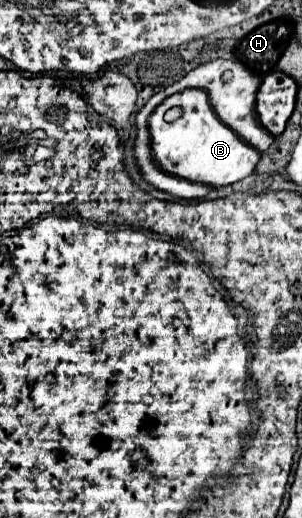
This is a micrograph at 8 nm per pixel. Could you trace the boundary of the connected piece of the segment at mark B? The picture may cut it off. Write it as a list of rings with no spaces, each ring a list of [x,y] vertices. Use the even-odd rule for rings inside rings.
[[[186,89],[182,93],[174,93],[172,97],[164,99],[148,117],[148,131],[150,131],[152,159],[164,173],[194,183],[202,183],[212,189],[232,185],[248,177],[250,173],[254,173],[254,167],[260,161],[260,153],[254,147],[246,145],[230,127],[226,127],[216,117],[216,113],[208,103],[206,91],[202,89]],[[172,107],[180,107],[182,117],[178,117],[172,123],[166,123],[164,113]]]

